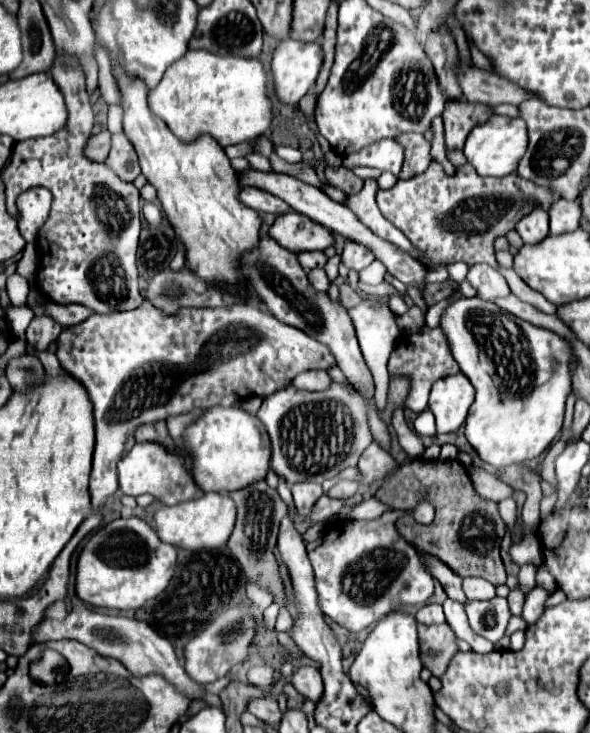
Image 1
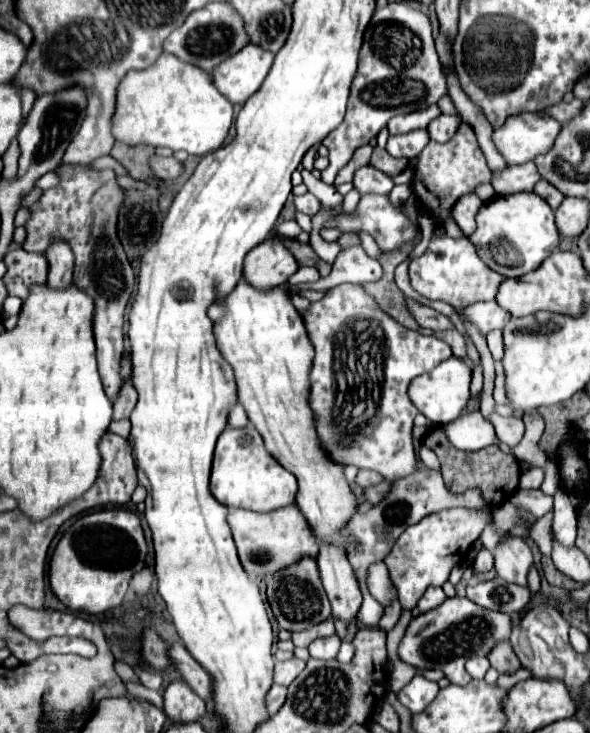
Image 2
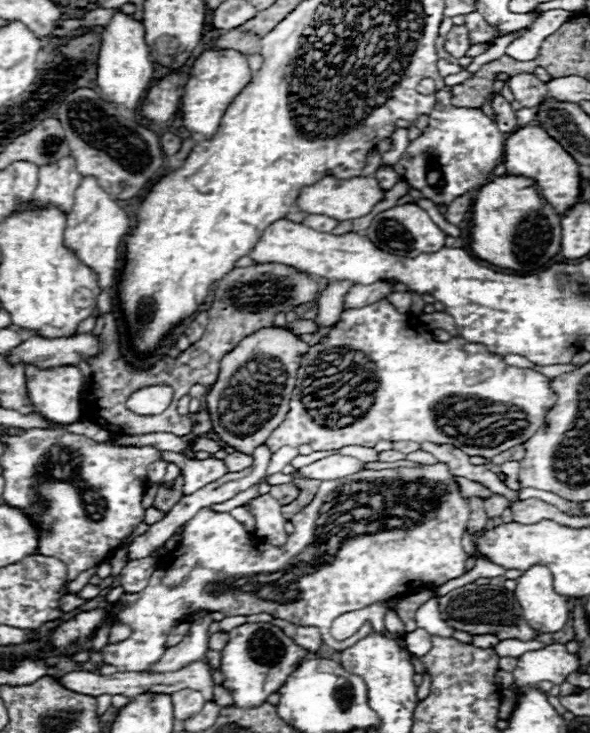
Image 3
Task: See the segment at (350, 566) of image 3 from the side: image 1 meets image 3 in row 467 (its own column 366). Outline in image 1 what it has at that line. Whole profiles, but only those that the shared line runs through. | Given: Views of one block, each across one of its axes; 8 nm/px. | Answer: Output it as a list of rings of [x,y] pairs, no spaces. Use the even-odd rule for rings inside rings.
[[[340,384],[326,392],[284,388],[264,398],[258,420],[272,440],[270,466],[288,484],[318,482],[334,478],[348,466],[356,466],[362,450],[372,442],[366,422],[366,402],[358,392]]]

